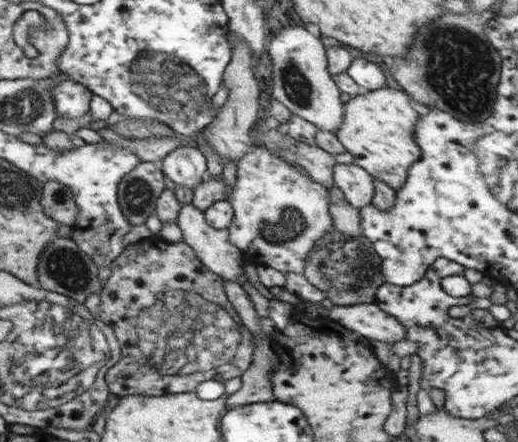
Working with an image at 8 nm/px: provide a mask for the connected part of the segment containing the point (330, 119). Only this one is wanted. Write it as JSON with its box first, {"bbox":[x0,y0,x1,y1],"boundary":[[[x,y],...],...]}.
{"bbox":[264,22,345,133],"boundary":[[[290,22],[280,34],[271,37],[264,58],[272,62],[272,98],[282,102],[291,114],[309,120],[320,130],[335,133],[342,128],[345,111],[342,91],[329,73],[326,47],[320,37],[306,29],[304,22]]]}

